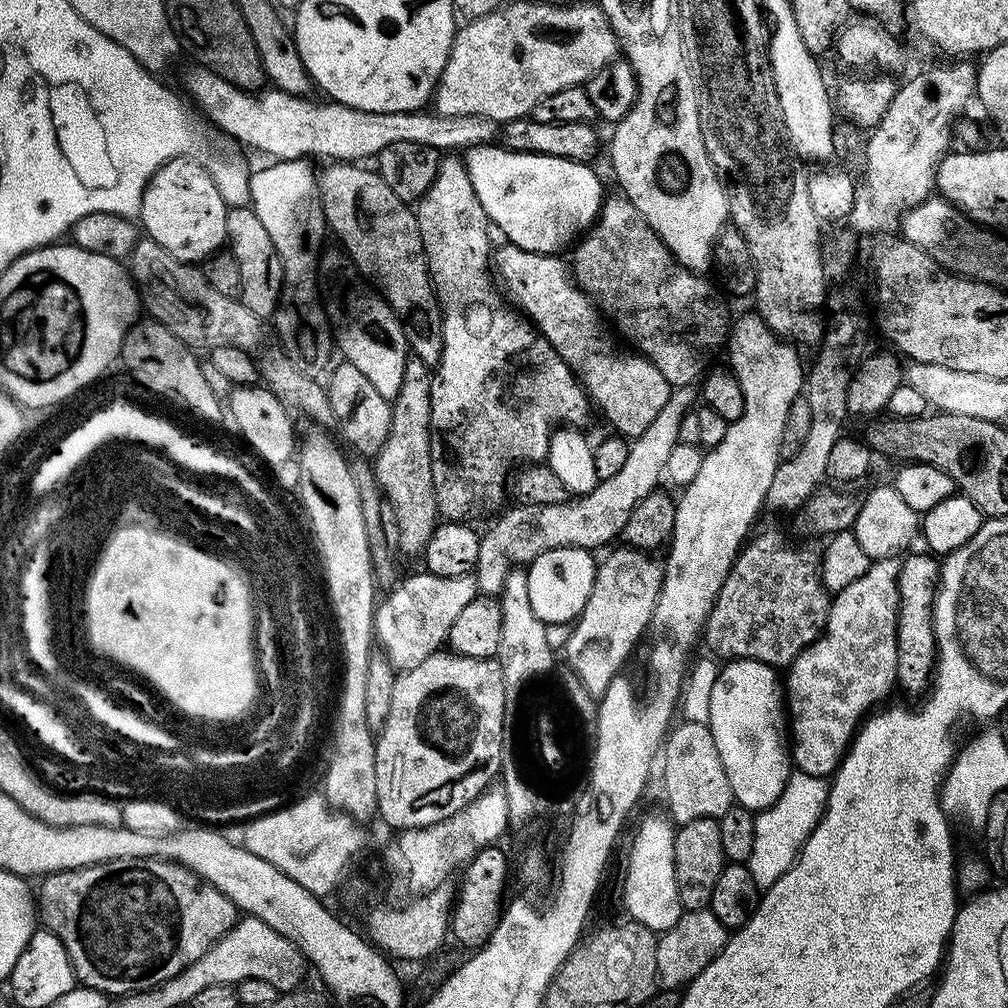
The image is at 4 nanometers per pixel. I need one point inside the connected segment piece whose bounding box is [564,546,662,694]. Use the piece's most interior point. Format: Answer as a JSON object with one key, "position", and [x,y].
{"position":[619,609]}

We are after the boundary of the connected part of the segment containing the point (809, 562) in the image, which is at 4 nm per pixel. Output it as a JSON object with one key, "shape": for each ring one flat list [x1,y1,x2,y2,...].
{"shape":[[772,528,766,529,761,536,755,536,741,547,736,561,732,563,728,577,724,579,724,585,704,621,702,640,708,643,707,651,721,661,757,660,771,668,784,670,793,664,804,648,817,640,828,621,830,593,820,580,822,556,817,549,815,552,812,548,795,548,788,544,782,533]]}

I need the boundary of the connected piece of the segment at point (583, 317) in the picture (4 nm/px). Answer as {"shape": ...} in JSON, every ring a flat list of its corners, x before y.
{"shape":[[510,243,503,247,494,252,495,271,497,268,504,279,503,291,516,299,515,307,564,359,591,403,595,407,597,404,601,414,616,427,613,429,625,438,642,434,661,413,674,389,662,370,639,354,619,352,606,337,600,336,606,329,600,309,576,285,569,265,565,261,563,264,559,255,527,252]]}

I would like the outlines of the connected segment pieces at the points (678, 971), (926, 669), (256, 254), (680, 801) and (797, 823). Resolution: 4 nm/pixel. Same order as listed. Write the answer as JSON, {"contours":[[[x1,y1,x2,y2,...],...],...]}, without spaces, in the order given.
{"contours":[[[711,907,693,912,681,911,678,922,674,922,674,926,659,933,656,942,658,946,656,979,659,987,664,990,680,990,694,978,698,978,698,974,702,974,702,970,706,970,706,966,710,966,710,962,714,962,714,958,718,958,720,951,728,945,729,935,729,929,724,928,722,922,718,922,718,918,714,918]],[[908,556,900,560,900,573,898,574,898,598,900,605,896,611,896,642,898,644,898,670,896,679,899,687,908,692,927,693,930,681,934,676,936,662,936,635,932,629,932,603,936,597,936,583,940,580,940,564,932,561,928,556]],[[232,206,226,214,226,234,227,251,232,253,234,262,238,262,242,277,238,299,244,303,246,310,251,310,261,318,275,317,276,307,285,291,284,271,278,258,278,250,274,250,274,242,270,242,269,232,262,227,262,221,258,214,254,214,251,206]],[[678,724,669,731,662,745,664,796,668,799,669,808,667,811,677,825,703,816,718,818,726,809,733,807,734,801,722,758,718,758,718,746,714,746,712,729,707,724]],[[799,770,793,771,778,799,769,808,755,813,754,850,750,852,746,863,757,889,774,886,774,882,778,882,778,878,782,878,782,874,786,874,789,866,796,861,808,835,816,829,816,823,824,813,828,801,828,786,827,779]]]}

